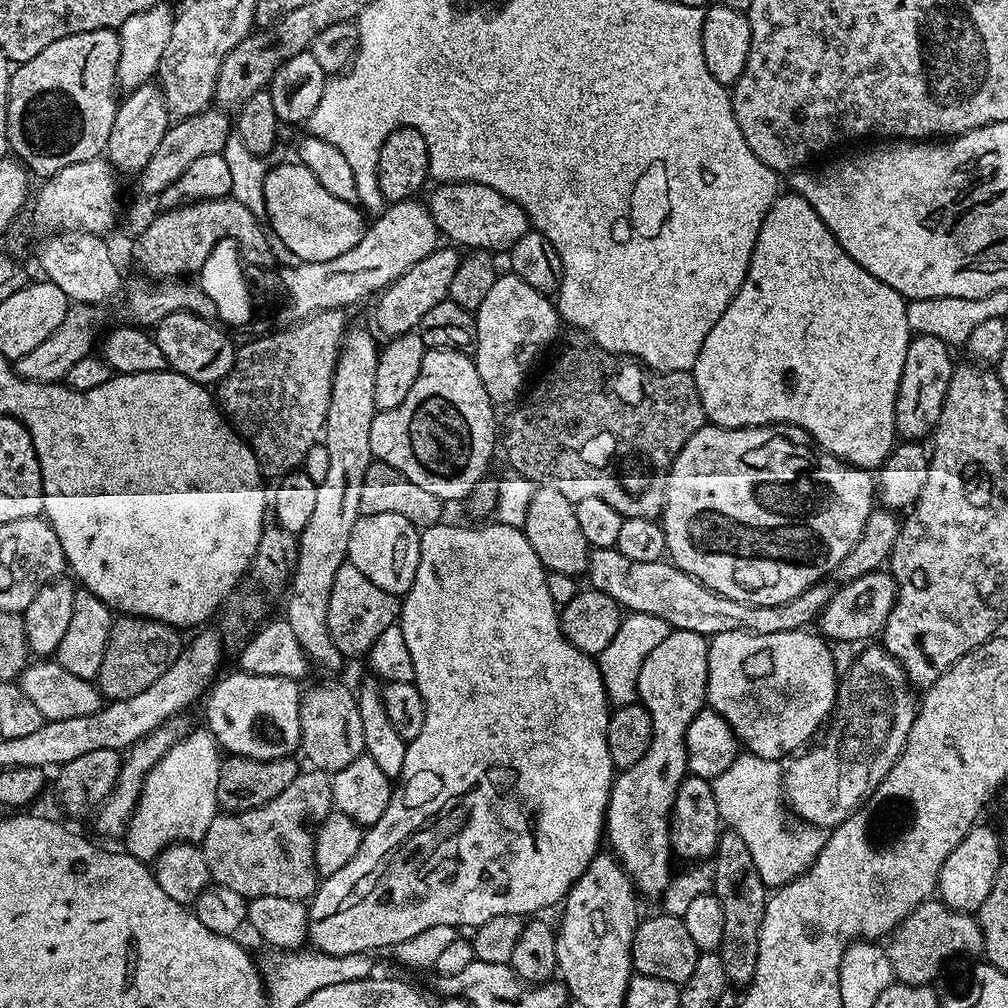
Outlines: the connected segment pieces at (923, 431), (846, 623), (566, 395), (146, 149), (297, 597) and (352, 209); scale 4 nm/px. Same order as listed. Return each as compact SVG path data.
M913 335L909 339L906 362L902 366L902 378L896 395L897 437L908 442L920 442L931 437L938 422L938 414L942 414L946 386L952 377L954 359L948 352L951 352L950 346L942 342L942 338Z
M877 570L866 574L848 584L840 584L831 593L829 600L818 617L819 635L829 641L850 642L859 645L859 640L868 640L872 635L879 633L884 627L886 618L896 601L896 583L891 571Z
M585 342L585 344L572 344L564 348L556 356L556 361L548 368L548 373L527 389L523 397L524 404L517 403L511 409L508 416L508 433L502 436L502 452L508 455L508 464L517 476L525 476L533 485L553 488L558 494L566 494L570 501L578 501L582 498L602 498L602 502L610 502L614 510L618 510L620 516L630 518L657 519L664 510L664 485L666 473L672 467L674 458L686 446L686 442L706 423L702 398L698 394L698 386L694 382L691 371L687 372L658 372L646 370L645 365L633 362L631 359L619 356L617 352L607 352L597 344Z
M155 83L142 84L124 97L119 101L114 114L114 126L110 126L105 155L115 171L136 176L145 168L146 163L150 162L154 151L158 150L158 142L162 142L162 138L168 133L170 113L168 103L164 101L164 95Z
M349 327L340 342L340 357L336 359L336 369L332 375L330 390L330 410L326 414L326 422L322 433L322 443L326 446L326 454L330 454L330 467L326 478L318 484L318 495L314 497L314 510L310 514L310 522L306 522L306 530L298 533L294 544L294 563L290 568L290 583L286 588L288 594L288 613L286 619L290 630L294 630L294 638L298 638L298 646L308 656L308 663L313 669L325 668L328 672L336 672L343 664L344 657L334 646L334 638L330 638L328 611L330 610L330 590L334 586L334 574L338 574L338 566L346 563L350 546L350 530L354 530L354 522L360 516L362 502L362 482L366 479L366 470L374 463L370 450L370 422L374 422L377 406L374 402L374 382L378 378L378 362L381 349L376 348L376 340L364 328Z
M299 162L269 167L265 176L265 210L271 235L280 238L305 264L330 262L330 258L346 254L350 246L358 246L364 237L365 213L356 204L334 198Z

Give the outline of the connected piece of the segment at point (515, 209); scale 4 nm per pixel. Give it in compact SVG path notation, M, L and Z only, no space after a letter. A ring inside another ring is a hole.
M462 180L440 182L435 187L426 199L428 212L434 218L437 233L441 237L449 236L453 240L449 241L461 249L507 254L512 251L514 242L518 242L518 238L522 238L530 230L526 210L522 210L518 202L498 194L498 190L490 186Z

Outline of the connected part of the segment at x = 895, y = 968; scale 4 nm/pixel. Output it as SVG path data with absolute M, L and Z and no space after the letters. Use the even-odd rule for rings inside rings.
M939 898L923 900L892 929L886 943L886 963L893 977L901 984L931 985L937 979L936 971L940 964L957 958L976 958L984 950L979 919L967 912L947 908Z

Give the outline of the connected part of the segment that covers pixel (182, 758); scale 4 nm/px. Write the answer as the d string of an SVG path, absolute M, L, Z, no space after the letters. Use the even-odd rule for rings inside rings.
M207 730L177 739L176 745L144 777L144 789L128 823L128 855L152 862L172 844L203 841L210 822L218 814L216 791L221 759L221 749Z

